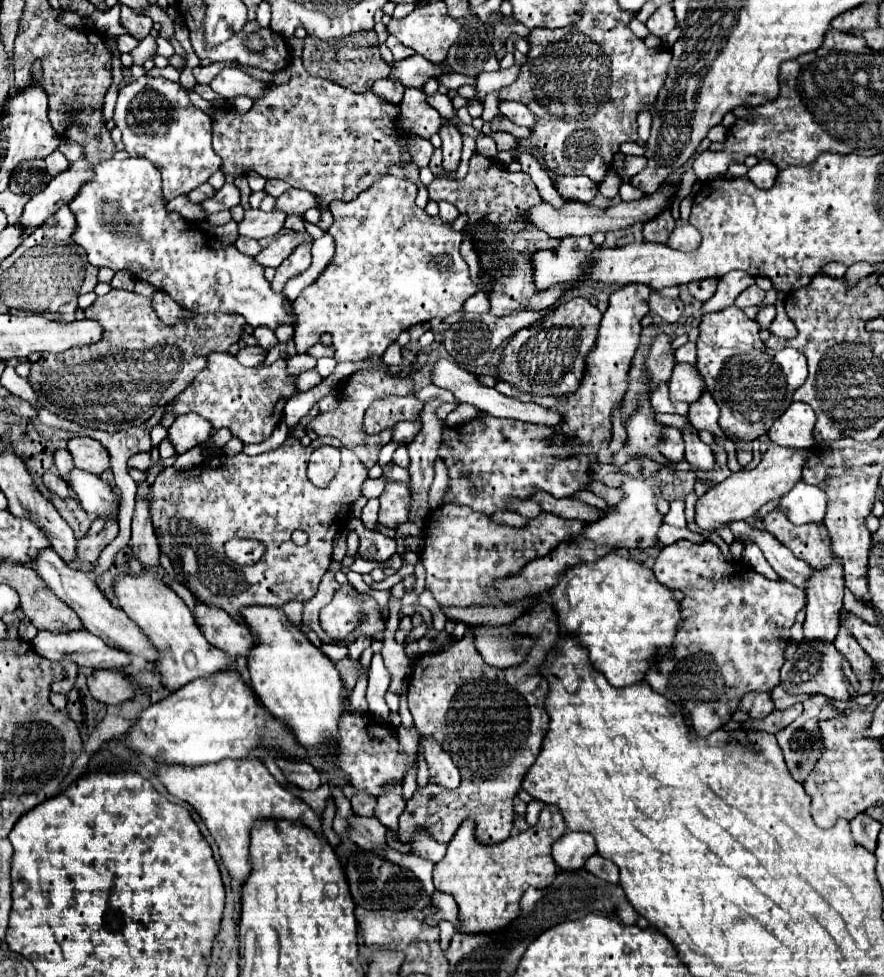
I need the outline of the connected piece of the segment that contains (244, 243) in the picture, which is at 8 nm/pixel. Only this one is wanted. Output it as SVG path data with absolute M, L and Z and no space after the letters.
M244 237L244 239L238 239L238 241L236 241L236 247L238 247L238 251L242 251L244 255L250 255L250 257L258 255L258 253L260 253L260 249L262 249L258 241L254 241L254 239L248 239L248 237Z

